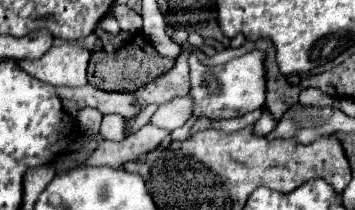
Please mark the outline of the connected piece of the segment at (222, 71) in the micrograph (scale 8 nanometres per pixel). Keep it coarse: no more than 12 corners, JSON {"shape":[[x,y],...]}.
{"shape":[[264,52],[220,66],[189,56],[194,114],[264,106]]}

